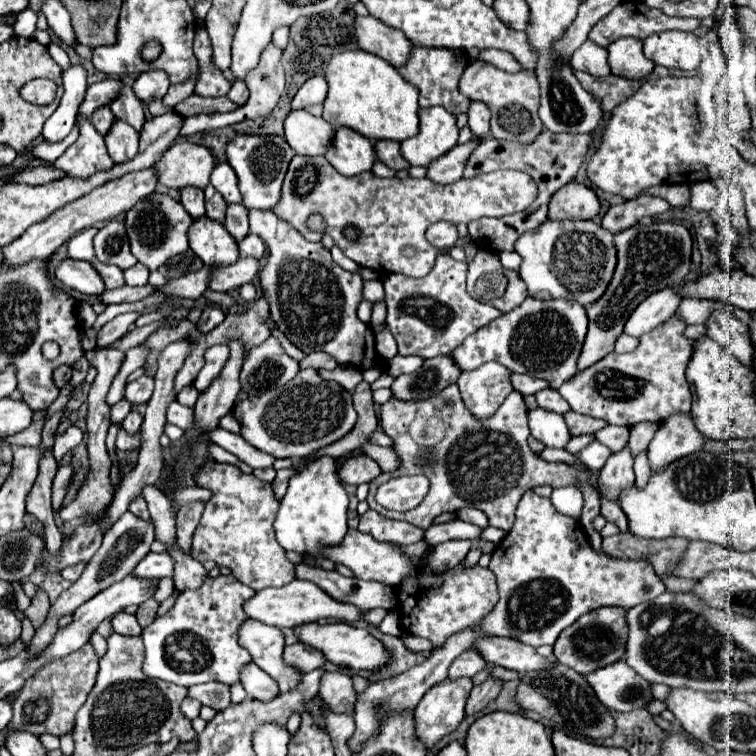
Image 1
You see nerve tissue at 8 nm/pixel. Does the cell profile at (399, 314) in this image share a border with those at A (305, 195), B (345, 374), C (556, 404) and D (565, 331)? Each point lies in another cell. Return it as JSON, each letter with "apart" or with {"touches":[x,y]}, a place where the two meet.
{"A":{"touches":[414,276]},"B":"apart","C":"apart","D":{"touches":[475,331]}}

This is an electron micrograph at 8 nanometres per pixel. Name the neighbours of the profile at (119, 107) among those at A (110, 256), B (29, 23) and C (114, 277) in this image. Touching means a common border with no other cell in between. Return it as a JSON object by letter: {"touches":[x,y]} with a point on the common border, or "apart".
{"A":"apart","B":"apart","C":"apart"}

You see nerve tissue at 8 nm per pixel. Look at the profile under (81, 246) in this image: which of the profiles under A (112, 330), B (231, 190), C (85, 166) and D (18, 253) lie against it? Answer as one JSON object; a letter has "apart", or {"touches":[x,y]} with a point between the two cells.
{"A":"apart","B":"apart","C":"apart","D":{"touches":[82,230]}}

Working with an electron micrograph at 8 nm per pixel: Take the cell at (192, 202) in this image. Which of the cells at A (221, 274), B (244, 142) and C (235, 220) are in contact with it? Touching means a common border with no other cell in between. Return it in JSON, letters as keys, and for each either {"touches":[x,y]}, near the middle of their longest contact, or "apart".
{"A":"apart","B":"apart","C":"apart"}

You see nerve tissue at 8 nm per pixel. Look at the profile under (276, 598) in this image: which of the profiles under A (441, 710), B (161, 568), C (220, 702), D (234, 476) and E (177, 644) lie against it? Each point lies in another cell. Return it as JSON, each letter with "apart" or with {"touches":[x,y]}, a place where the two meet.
{"A":"apart","B":"apart","C":"apart","D":{"touches":[275,586]},"E":{"touches":[243,605]}}

